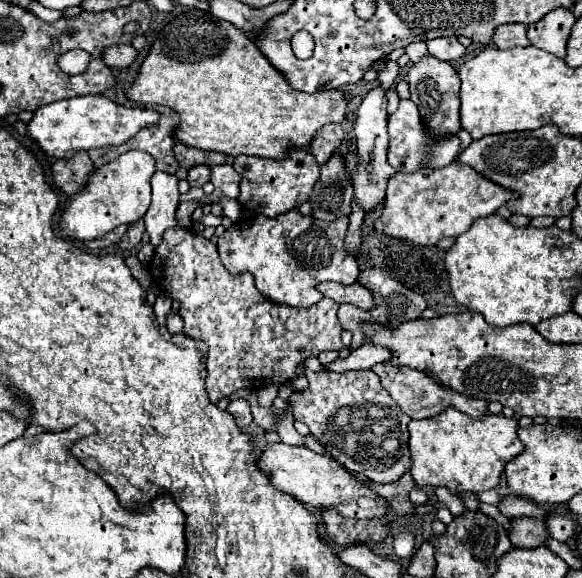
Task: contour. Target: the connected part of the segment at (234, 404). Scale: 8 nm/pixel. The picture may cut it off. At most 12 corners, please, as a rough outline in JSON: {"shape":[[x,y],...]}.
{"shape":[[242,398],[226,408],[240,428],[252,424],[250,404]]}

